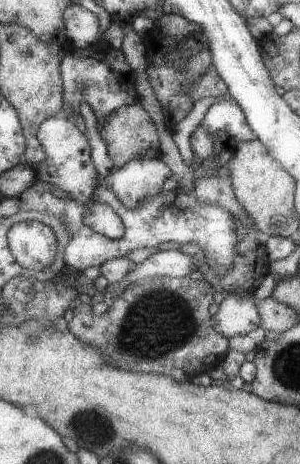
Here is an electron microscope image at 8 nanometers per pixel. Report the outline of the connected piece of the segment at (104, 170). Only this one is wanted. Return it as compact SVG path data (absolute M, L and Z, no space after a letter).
M82 103L78 107L78 112L83 118L84 126L86 127L84 135L88 138L91 158L96 168L96 173L99 178L108 179L113 167L106 150L105 142L98 134L98 127L96 126L96 119L92 109L87 103Z

